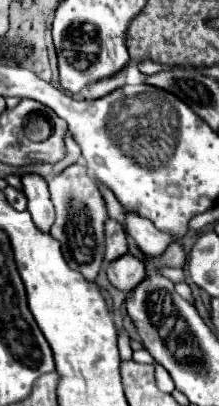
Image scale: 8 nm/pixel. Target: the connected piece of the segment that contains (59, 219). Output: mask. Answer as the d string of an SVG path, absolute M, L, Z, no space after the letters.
M73 164L59 172L57 176L49 178L49 192L51 202L55 204L55 224L51 228L51 236L61 242L61 252L67 264L81 272L87 280L95 280L105 260L103 256L103 222L107 220L105 200L97 190L97 180L87 172L85 166Z

